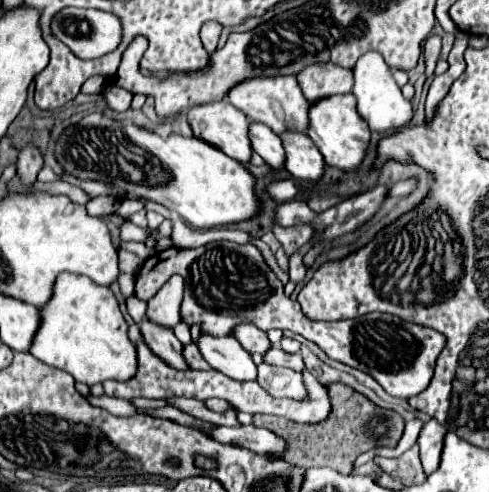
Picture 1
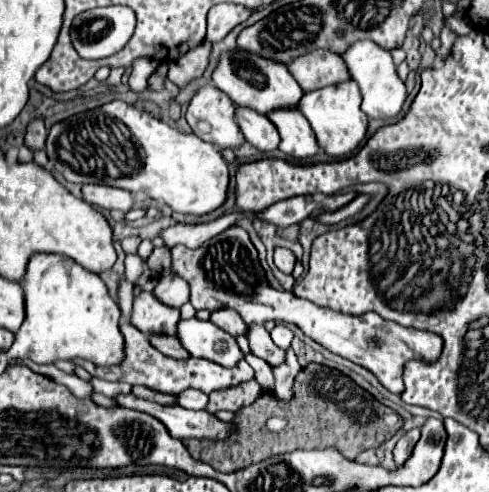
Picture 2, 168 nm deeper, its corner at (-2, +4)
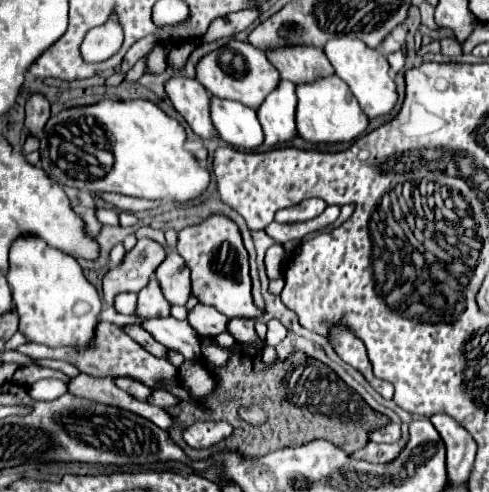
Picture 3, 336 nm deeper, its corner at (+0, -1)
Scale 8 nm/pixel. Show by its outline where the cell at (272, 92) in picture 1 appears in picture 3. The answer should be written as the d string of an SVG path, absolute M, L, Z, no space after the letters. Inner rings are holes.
M230 40L226 46L204 56L196 66L196 78L212 96L222 100L236 100L254 110L260 108L268 92L276 90L280 82L280 76L276 68L268 62L266 54L260 52L258 48L252 48L248 42L238 40Z

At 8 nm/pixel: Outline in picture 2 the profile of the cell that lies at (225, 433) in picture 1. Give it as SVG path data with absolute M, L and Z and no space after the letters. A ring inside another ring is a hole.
M132 393L128 395L116 395L114 397L116 405L136 409L142 413L148 413L164 423L164 427L170 431L172 437L176 439L226 439L234 429L230 423L224 423L216 419L208 411L188 411L178 405L158 405L152 401L144 401L134 397Z

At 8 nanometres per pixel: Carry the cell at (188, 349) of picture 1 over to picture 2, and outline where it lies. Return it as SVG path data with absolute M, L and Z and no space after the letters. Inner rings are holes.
M150 335L150 345L154 349L158 349L162 355L172 357L172 359L188 359L190 357L190 353L172 335Z

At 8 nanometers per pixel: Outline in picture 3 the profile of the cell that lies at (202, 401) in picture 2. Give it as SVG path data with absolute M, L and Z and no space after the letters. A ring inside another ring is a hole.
M156 390L156 392L152 392L152 396L148 398L148 402L150 402L152 406L160 406L160 408L174 408L174 406L178 406L182 400L180 400L178 396L174 396L174 394L166 392L166 390Z

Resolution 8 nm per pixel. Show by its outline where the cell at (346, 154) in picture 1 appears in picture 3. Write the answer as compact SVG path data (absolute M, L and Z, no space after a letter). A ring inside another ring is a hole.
M328 76L312 84L296 86L296 96L298 96L296 126L298 126L298 134L306 142L316 146L348 144L366 132L368 118L364 116L354 94L348 90L348 84L344 84L338 76Z

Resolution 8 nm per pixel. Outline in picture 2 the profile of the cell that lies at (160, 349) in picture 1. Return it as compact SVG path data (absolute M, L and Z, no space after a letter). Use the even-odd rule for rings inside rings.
M142 291L134 299L134 309L132 309L132 325L140 329L142 333L176 333L176 323L180 319L180 309L166 307L156 299L156 295Z

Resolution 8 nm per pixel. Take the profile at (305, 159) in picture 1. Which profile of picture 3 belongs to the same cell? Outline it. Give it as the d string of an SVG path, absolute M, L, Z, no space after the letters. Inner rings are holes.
M282 80L280 88L268 94L268 100L264 100L264 104L256 110L264 130L264 146L268 150L282 148L286 142L298 136L296 104L296 86Z

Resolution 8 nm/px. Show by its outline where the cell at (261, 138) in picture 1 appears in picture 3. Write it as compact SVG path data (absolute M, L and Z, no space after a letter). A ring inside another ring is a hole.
M212 98L212 120L218 136L230 146L256 150L264 144L264 132L256 110L240 102Z

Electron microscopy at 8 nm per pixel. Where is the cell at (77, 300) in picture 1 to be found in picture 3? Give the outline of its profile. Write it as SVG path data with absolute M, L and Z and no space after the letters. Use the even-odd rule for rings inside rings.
M36 236L30 238L20 238L16 240L16 244L12 246L10 252L10 270L6 274L8 284L12 288L12 300L16 304L18 316L20 316L20 332L26 336L26 342L34 342L34 344L44 344L50 348L88 348L94 340L96 334L96 326L98 326L98 316L102 312L102 300L96 292L96 288L86 280L86 276L82 274L80 264L64 254L58 252L56 248L48 248L48 244L44 244L42 240L36 240Z

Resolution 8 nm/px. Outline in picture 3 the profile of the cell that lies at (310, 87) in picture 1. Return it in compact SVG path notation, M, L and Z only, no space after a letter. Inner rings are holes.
M278 48L266 52L266 56L280 72L280 78L292 82L294 86L312 84L312 80L334 74L330 60L320 48Z

